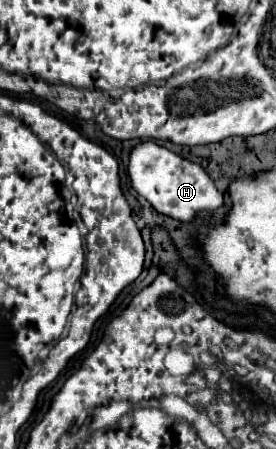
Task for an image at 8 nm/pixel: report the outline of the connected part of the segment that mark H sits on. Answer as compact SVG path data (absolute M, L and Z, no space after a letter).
M154 141L138 143L132 149L128 175L130 175L132 187L142 197L146 197L158 213L178 221L192 221L192 217L198 211L214 211L224 203L222 193L214 187L212 179L206 175L206 171L200 165L178 157L176 153L156 145Z

